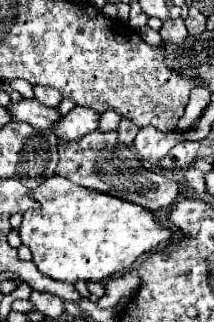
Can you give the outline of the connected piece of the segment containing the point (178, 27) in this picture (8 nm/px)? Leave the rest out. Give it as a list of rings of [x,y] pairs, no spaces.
[[[183,18],[166,19],[160,29],[160,35],[162,35],[162,41],[168,41],[168,43],[184,43],[184,39],[188,37],[188,31]]]

